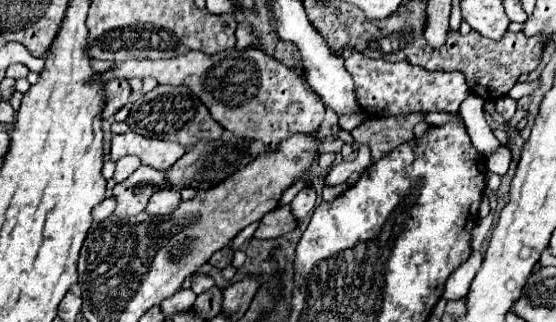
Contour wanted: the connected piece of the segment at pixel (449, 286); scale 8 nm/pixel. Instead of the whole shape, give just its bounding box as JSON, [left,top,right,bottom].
[443,252,483,300]

